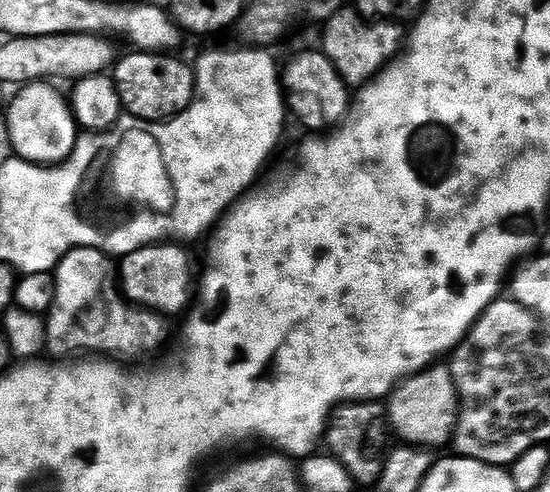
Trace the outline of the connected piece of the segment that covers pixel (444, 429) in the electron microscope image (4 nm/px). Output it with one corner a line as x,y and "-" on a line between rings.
440,363
404,378
386,398
386,420
391,432
395,436
397,433
400,436
397,438
409,445
447,446
455,428
457,411
458,402
452,374

